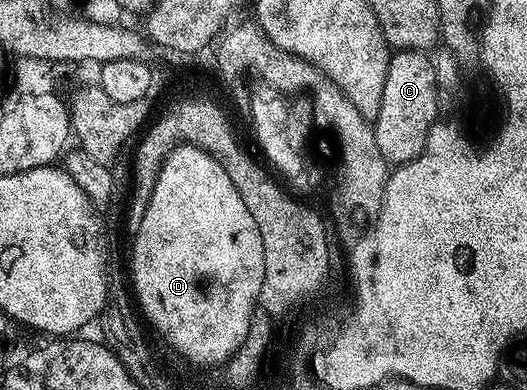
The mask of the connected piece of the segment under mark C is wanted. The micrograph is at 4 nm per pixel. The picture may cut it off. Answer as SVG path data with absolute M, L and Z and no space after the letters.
M399 50L389 59L387 84L383 84L383 104L379 104L379 116L372 123L379 152L394 167L415 160L427 144L433 122L439 117L437 85L432 57L420 50Z

